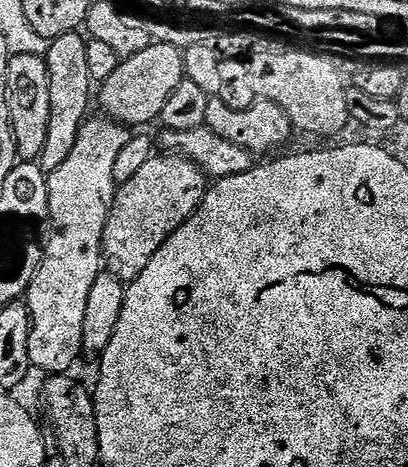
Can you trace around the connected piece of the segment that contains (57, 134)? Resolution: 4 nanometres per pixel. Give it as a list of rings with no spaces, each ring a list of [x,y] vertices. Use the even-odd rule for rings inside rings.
[[[69,32],[51,41],[46,57],[51,83],[51,117],[47,141],[38,159],[43,172],[49,174],[60,168],[61,163],[72,154],[79,130],[86,122],[92,98],[94,81],[88,67],[87,39],[79,32]],[[82,36],[82,37],[81,37]]]

